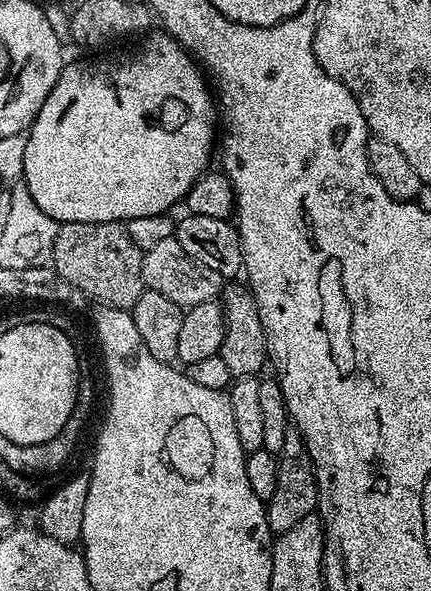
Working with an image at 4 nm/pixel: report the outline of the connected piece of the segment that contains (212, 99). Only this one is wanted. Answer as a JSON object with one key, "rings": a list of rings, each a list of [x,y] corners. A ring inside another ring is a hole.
{"rings":[[[158,33],[132,59],[124,63],[71,63],[64,66],[57,77],[57,85],[45,97],[45,105],[37,113],[35,122],[26,136],[27,144],[23,147],[22,182],[26,183],[29,193],[33,193],[33,201],[49,213],[55,222],[65,223],[118,223],[133,217],[153,217],[168,214],[174,203],[182,204],[186,200],[189,189],[208,170],[207,162],[211,159],[211,150],[217,147],[217,131],[215,135],[215,115],[217,119],[217,99],[207,88],[208,76],[194,55],[185,50],[171,35]]]}

